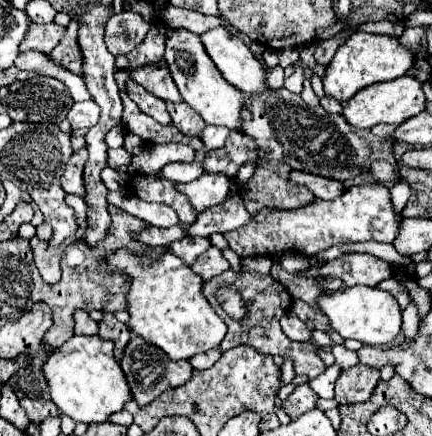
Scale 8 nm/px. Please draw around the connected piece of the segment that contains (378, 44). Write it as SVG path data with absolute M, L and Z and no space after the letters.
M353 33L335 53L331 63L325 69L323 87L325 93L339 103L349 101L357 91L361 91L367 85L379 83L379 81L391 81L395 77L403 77L407 67L413 63L413 55L397 43L395 37L387 35L373 35L373 33Z

